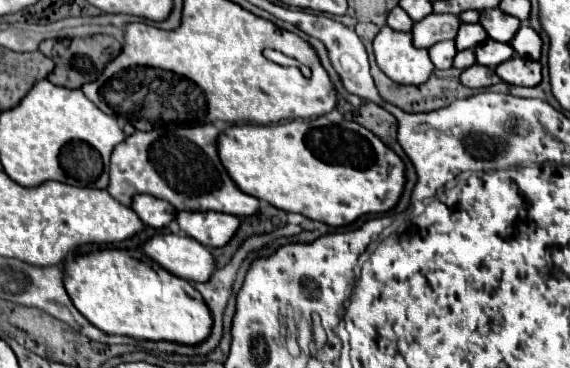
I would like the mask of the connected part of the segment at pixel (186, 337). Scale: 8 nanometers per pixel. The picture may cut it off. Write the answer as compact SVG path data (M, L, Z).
M104 248L90 254L78 254L72 260L64 262L62 270L64 288L72 304L78 308L82 316L86 316L90 324L94 324L98 330L106 334L126 334L138 340L170 340L180 344L196 344L198 340L206 338L206 332L210 332L210 310L204 306L204 300L202 296L198 296L198 290L184 278L178 278L164 270L160 264L150 260L140 250Z

